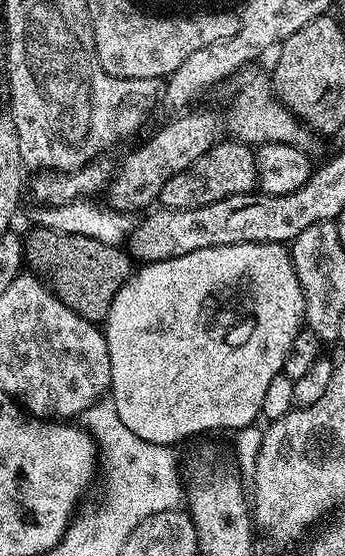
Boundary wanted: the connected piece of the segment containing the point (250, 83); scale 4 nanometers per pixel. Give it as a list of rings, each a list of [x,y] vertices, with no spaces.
[[[246,66],[240,72],[242,81],[238,84],[238,93],[230,104],[226,116],[224,112],[224,128],[233,139],[242,144],[261,146],[264,144],[291,144],[301,152],[314,154],[318,144],[315,133],[311,132],[297,116],[290,113],[285,104],[278,103],[272,87],[272,80],[258,69],[258,66]]]

